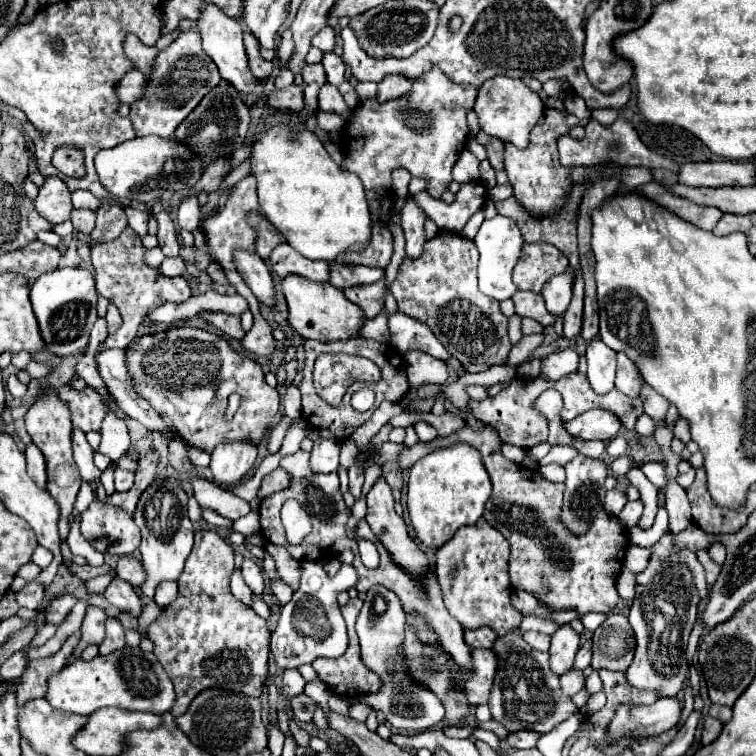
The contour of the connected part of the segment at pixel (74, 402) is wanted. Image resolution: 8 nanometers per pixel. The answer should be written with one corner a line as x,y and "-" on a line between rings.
64,385
58,389
58,397
70,407
74,425
78,425
86,433
100,429
102,419
106,417
106,405
92,387
86,387
78,393
72,387

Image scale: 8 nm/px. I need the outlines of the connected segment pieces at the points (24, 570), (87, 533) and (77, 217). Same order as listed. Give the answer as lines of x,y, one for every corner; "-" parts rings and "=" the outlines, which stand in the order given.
30,561
30,563
26,563
26,565
22,565
22,567
20,567
18,577
26,579
26,581
34,581
34,579
38,577
38,573
40,573
40,567
38,567
38,565
34,565
34,563
=
94,499
82,511
80,533
100,553
130,555
140,547
140,529
124,509
=
74,209
72,211
72,225
76,231
90,235
94,229
94,223
96,223
96,217
92,211
88,211
88,209

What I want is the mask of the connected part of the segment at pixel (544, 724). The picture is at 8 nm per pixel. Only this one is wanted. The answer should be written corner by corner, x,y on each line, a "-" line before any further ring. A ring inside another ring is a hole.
518,631
500,637
492,649
498,653
498,673
488,703
494,721
502,723
508,731
532,729
546,733
572,715
576,705
570,697
564,697
558,683
560,677
548,667
548,653
532,649

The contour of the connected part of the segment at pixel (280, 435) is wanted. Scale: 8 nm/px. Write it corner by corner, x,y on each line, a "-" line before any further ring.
286,417
286,421
284,421
284,423
276,425
276,427
270,431
270,437
268,437
268,443
266,443
268,453
276,453
276,451
280,449
282,439
284,439
284,433
286,433
286,429
288,429
288,425
290,425
290,423
292,423
292,419
290,419
290,417

